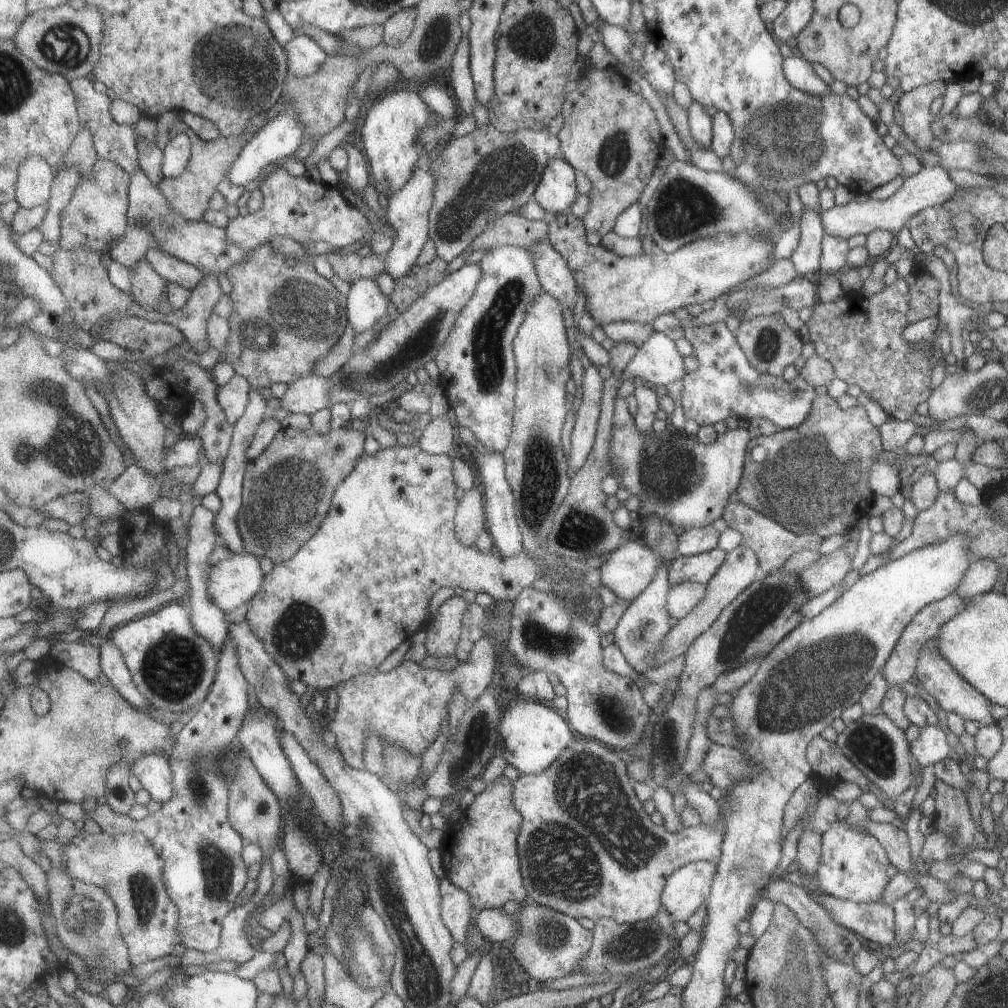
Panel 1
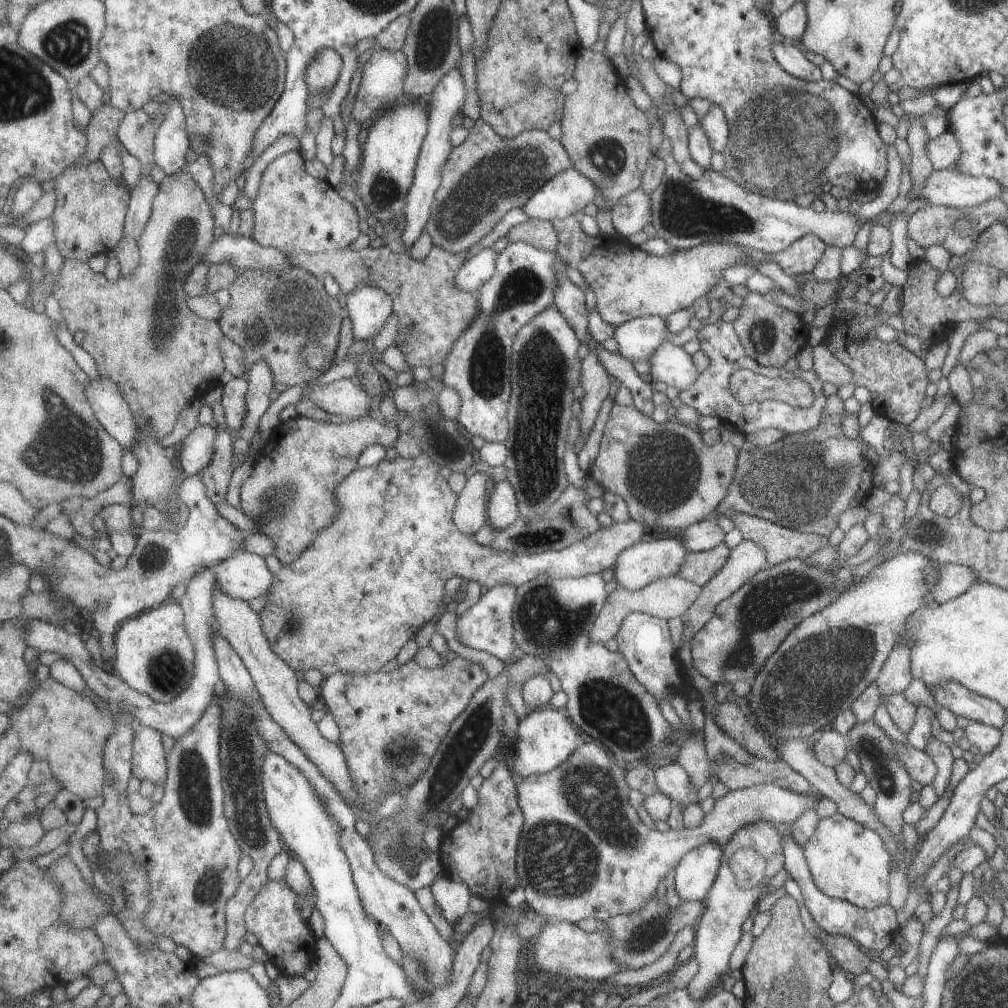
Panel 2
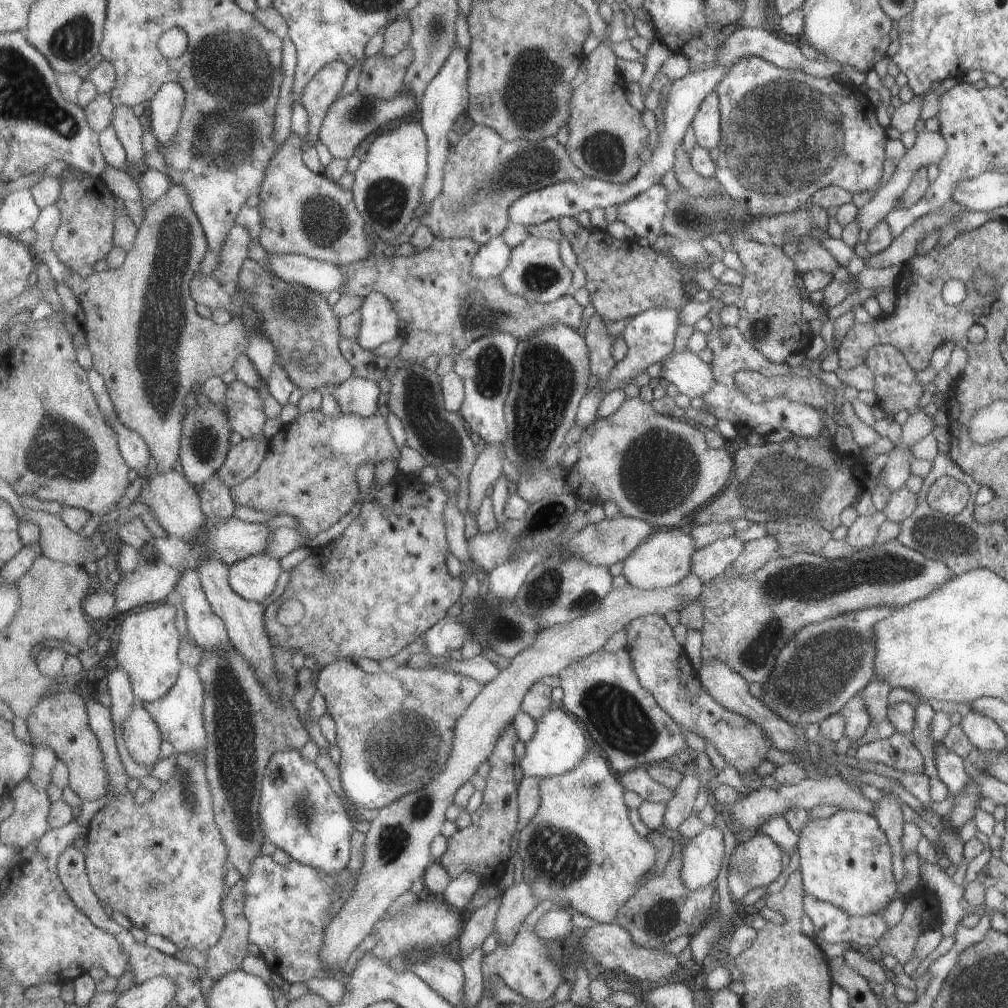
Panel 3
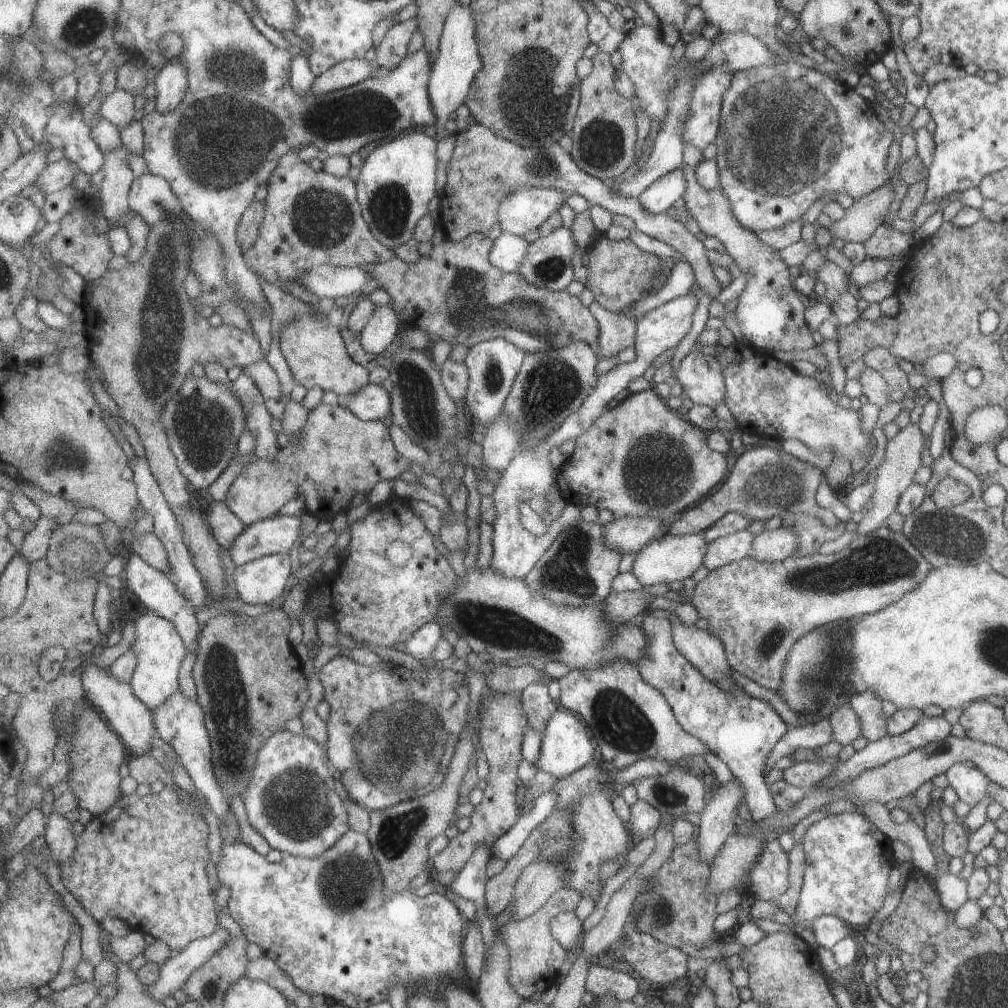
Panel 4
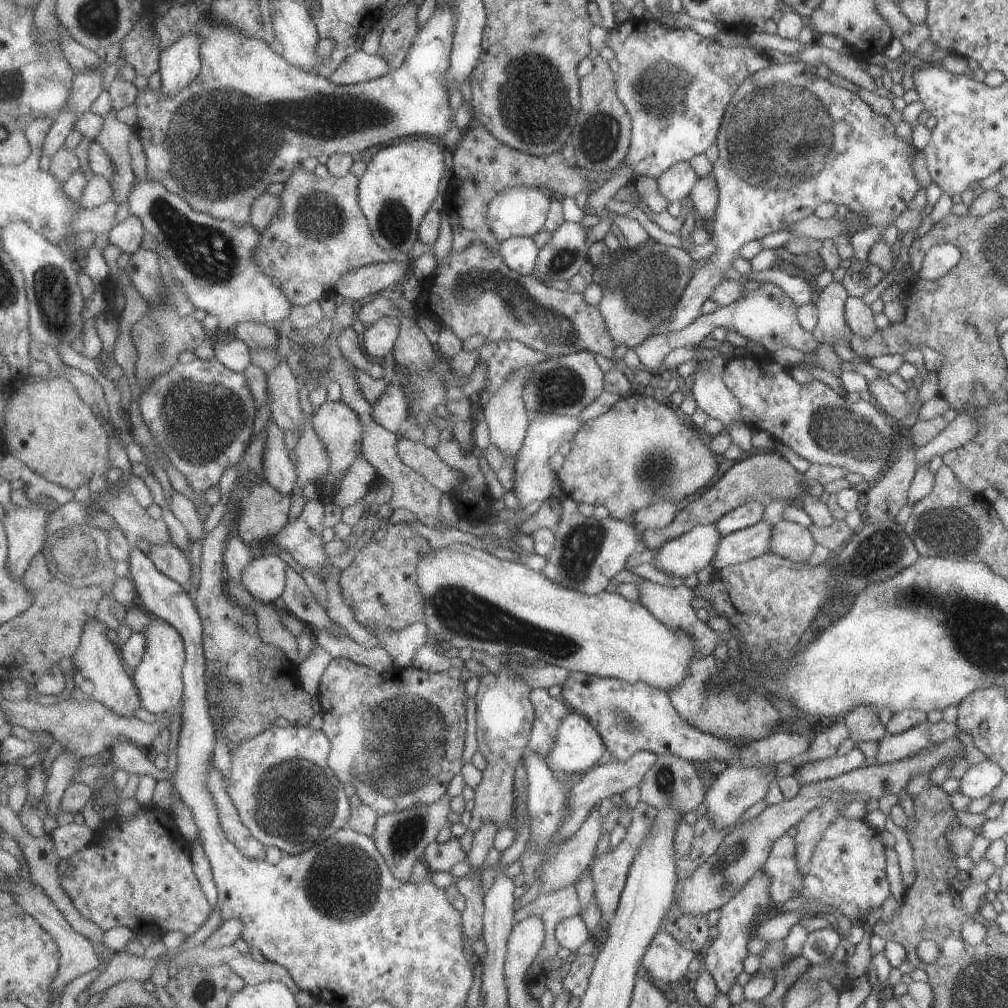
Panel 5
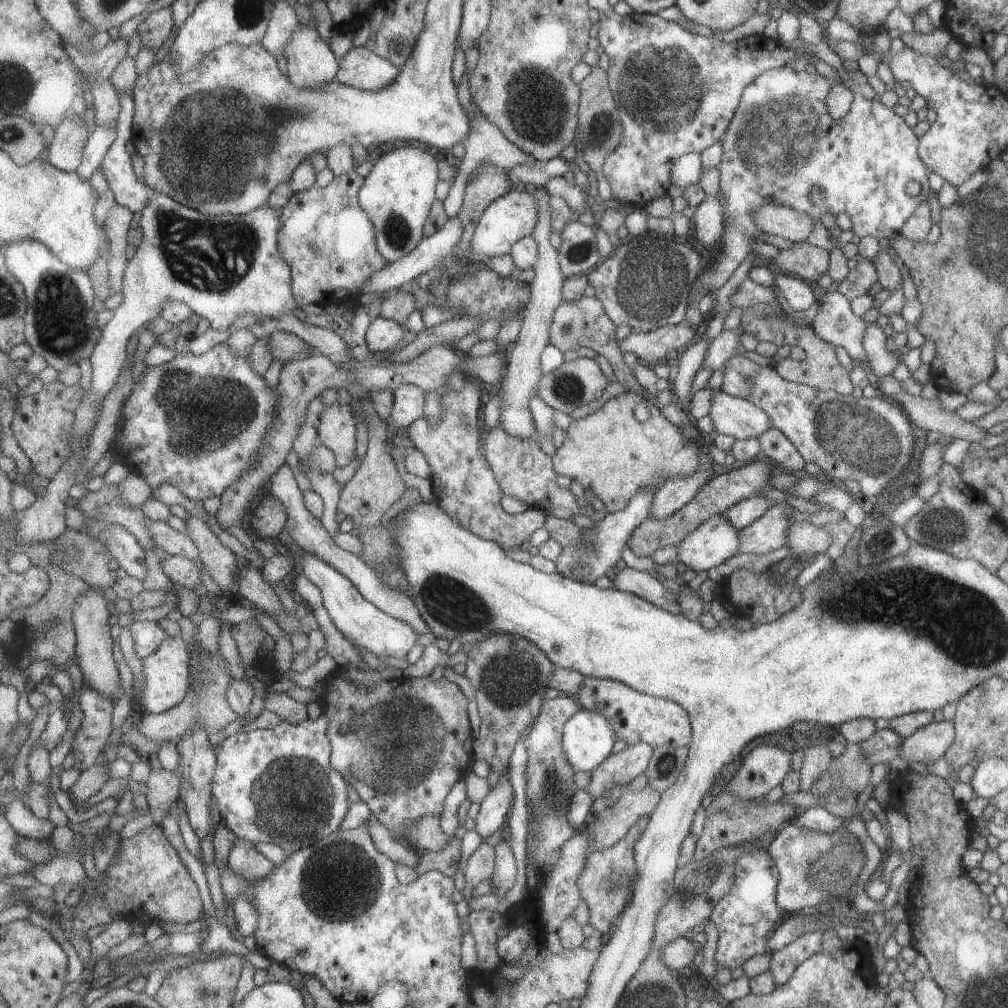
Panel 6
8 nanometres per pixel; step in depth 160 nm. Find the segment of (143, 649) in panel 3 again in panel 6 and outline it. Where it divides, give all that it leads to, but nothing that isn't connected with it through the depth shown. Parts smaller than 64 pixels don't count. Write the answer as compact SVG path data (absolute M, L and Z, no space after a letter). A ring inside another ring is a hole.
M165 637L162 645L153 651L143 663L144 687L142 690L142 706L146 714L161 714L173 709L191 690L190 670L192 667L192 652L189 643L182 637Z

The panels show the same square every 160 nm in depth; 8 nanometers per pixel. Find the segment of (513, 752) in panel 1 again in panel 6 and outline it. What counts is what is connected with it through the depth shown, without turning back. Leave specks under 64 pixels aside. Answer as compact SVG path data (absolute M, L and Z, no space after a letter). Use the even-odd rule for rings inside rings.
M582 708L566 722L566 759L576 771L592 771L611 756L618 739L613 724L603 713Z

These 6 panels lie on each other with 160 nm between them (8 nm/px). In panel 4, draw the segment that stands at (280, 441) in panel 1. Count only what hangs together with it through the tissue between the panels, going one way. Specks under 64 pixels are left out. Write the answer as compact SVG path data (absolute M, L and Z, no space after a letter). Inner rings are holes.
M320 404L310 412L307 424L300 430L300 439L287 448L283 447L272 460L257 459L248 464L238 479L231 485L225 502L246 524L274 517L289 500L303 496L304 511L313 514L319 522L332 521L337 514L345 514L352 506L355 495L371 492L381 480L396 480L409 471L410 460L399 454L387 424L382 421L364 421L347 407Z

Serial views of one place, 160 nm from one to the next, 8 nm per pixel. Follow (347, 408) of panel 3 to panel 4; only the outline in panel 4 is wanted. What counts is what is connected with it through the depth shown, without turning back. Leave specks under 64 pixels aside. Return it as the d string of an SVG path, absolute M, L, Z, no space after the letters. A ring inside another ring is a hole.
M371 383L348 398L347 408L364 421L382 421L385 416L391 416L390 392L381 384Z

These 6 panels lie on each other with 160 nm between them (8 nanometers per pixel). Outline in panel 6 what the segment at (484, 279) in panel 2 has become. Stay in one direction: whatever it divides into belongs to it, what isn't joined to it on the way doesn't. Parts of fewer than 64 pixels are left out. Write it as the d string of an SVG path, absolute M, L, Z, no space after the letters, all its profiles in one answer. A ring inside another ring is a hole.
M537 187L531 190L537 199L540 210L538 226L532 235L518 240L511 249L510 255L513 257L519 271L531 268L535 272L535 277L530 284L530 301L523 312L524 318L517 340L509 348L508 364L506 376L500 384L499 394L503 406L501 408L499 422L503 428L514 437L529 437L534 435L536 426L535 419L530 409L530 400L534 395L538 382L543 378L542 354L547 345L550 344L550 328L555 309L562 303L562 288L566 279L559 264L559 251L551 242L552 218L550 215L551 194L544 187Z

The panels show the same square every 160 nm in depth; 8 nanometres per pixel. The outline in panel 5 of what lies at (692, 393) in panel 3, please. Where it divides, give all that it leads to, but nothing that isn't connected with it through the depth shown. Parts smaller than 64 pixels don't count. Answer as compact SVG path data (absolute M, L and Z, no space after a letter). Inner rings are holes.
M721 354L711 360L697 359L696 362L692 396L697 408L723 423L724 430L729 430L735 423L744 422L742 404L726 386L722 375L728 363L726 357Z

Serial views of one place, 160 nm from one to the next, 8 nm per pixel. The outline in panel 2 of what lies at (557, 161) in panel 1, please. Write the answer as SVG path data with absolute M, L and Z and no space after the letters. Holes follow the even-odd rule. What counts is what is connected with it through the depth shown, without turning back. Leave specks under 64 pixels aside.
M575 168L565 170L542 187L521 210L530 218L554 221L580 215L603 194L599 186Z

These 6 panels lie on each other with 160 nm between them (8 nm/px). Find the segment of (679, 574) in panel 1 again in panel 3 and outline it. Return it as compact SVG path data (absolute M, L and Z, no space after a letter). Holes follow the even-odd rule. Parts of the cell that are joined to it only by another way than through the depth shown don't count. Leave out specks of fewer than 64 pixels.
M727 537L694 554L692 573L706 583L728 569L728 566L742 553L744 544L737 537Z

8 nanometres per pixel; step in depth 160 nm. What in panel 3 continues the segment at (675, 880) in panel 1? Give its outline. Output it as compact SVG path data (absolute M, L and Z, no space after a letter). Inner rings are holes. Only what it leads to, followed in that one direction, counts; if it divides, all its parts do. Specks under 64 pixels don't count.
M707 825L695 838L688 840L688 845L683 848L682 855L683 882L691 889L697 890L712 885L715 886L717 876L721 874L723 860L725 860L725 834L714 825Z

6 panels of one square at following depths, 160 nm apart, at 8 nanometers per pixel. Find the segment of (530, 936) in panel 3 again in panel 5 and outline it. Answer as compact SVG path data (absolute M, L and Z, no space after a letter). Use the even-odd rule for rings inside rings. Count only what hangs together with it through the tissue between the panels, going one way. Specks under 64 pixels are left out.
M574 885L553 891L549 895L538 895L533 902L515 911L516 924L529 917L539 917L545 927L546 939L535 962L529 967L528 974L535 975L534 978L527 979L529 982L546 978L545 973L540 971L541 964L545 962L545 958L553 958L561 950L562 946L556 937L556 926L562 920L579 915L581 912L581 904Z

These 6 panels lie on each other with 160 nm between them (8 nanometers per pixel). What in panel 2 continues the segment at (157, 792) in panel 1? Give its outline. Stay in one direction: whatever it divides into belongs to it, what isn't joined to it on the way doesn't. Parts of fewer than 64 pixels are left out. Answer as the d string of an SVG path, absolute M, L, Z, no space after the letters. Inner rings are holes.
M138 725L133 740L133 773L141 782L151 780L155 785L167 781L168 764L163 748L163 736L156 729Z

